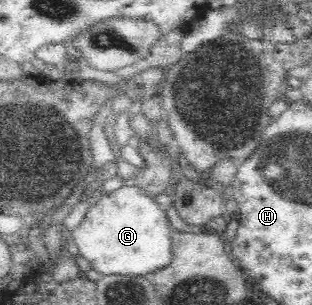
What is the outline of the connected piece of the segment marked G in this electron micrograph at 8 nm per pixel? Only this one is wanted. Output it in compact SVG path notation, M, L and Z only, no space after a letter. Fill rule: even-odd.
M121 187L113 192L104 194L102 198L96 203L91 205L85 214L83 220L80 224L71 231L75 245L79 248L79 254L91 263L91 267L95 271L99 271L103 276L147 276L149 277L151 273L158 272L160 269L167 267L172 260L171 253L171 240L169 237L169 231L171 230L171 224L166 217L166 210L159 207L160 205L155 199L148 197L141 189L137 187Z

